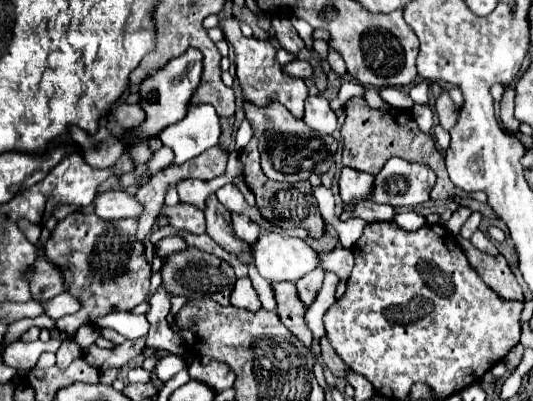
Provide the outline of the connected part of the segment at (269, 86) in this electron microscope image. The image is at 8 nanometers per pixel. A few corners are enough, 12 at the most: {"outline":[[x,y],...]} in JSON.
{"outline":[[238,21],[218,25],[234,47],[246,101],[280,101],[302,117],[308,87],[282,73],[268,39],[244,37]]}

